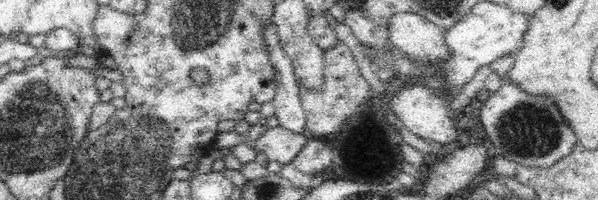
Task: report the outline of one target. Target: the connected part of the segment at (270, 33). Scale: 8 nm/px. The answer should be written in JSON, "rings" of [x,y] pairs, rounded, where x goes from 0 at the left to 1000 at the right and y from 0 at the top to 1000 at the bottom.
{"rings":[[[457,105],[441,145],[438,200],[458,330],[457,400],[462,410],[462,465],[455,515],[462,535],[460,580],[467,625],[492,665],[512,660],[512,565],[505,540],[500,425],[492,375],[492,320],[472,240],[465,135]]]}

